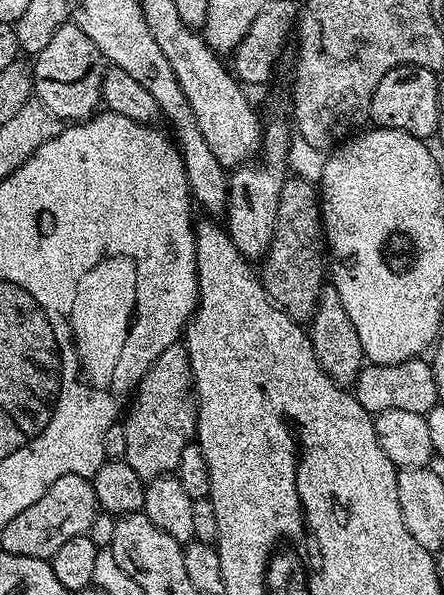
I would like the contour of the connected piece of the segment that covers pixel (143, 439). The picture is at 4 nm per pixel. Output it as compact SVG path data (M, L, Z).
M177 341L169 344L169 348L165 348L157 360L153 360L135 387L129 409L121 422L125 428L127 445L125 460L129 468L143 478L144 483L178 471L181 452L185 452L185 448L196 441L198 411L199 407L195 404L195 377L191 374L187 347L182 341Z

